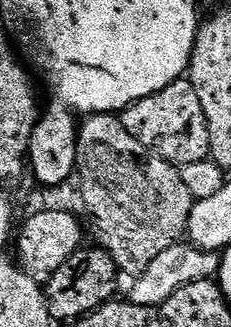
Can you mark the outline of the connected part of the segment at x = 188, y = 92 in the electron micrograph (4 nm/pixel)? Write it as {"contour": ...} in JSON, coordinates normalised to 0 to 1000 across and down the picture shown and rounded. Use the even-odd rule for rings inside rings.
{"contour":[[[810,235],[775,239],[753,257],[701,269],[701,281],[667,281],[667,294],[632,294],[584,312],[515,352],[519,376],[615,440],[628,462],[684,474],[701,489],[740,495],[775,514],[805,502],[840,502],[857,489],[900,483],[909,465],[909,404],[892,391],[892,343],[874,343],[874,318],[857,309],[857,281],[814,254]]]}

